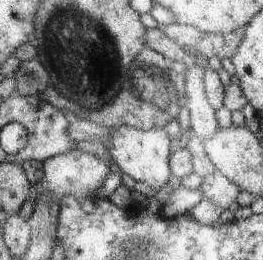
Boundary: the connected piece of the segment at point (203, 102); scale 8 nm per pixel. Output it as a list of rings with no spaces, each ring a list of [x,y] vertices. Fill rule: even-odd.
[[[190,61],[187,77],[188,103],[191,112],[192,133],[198,136],[205,145],[205,141],[213,136],[220,128],[216,108],[212,105],[207,94],[206,66],[199,66],[199,62]]]

